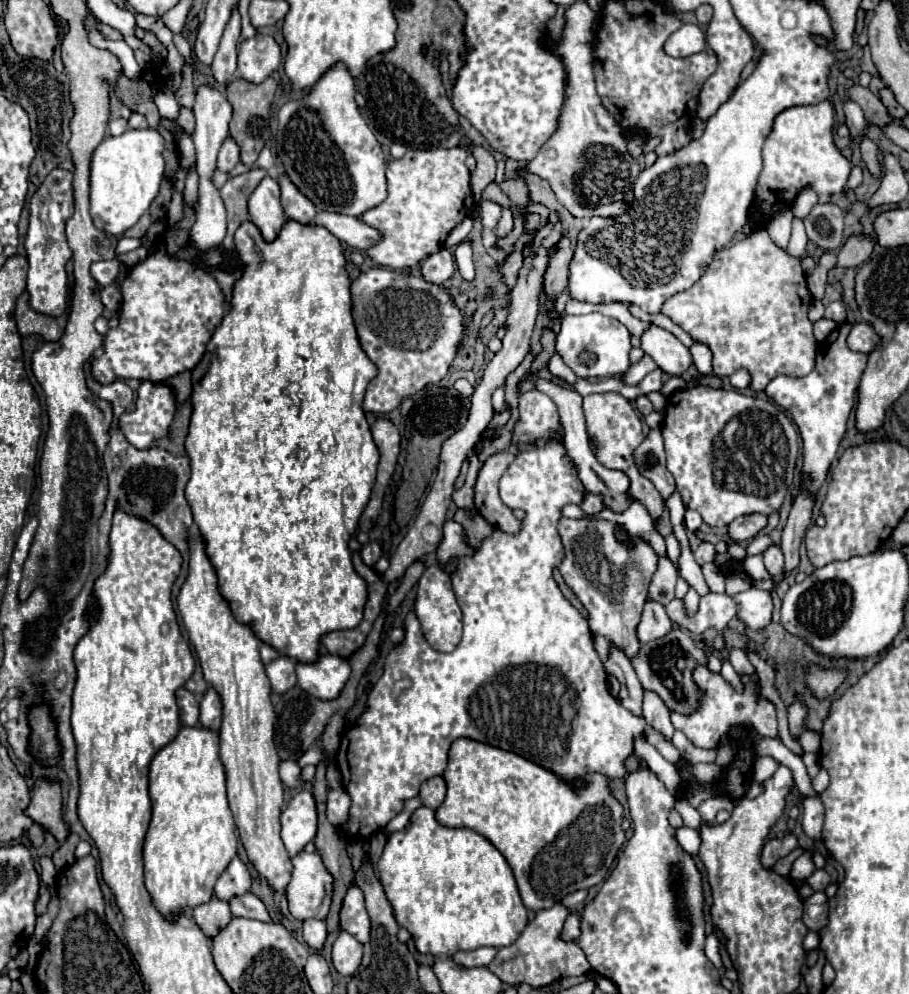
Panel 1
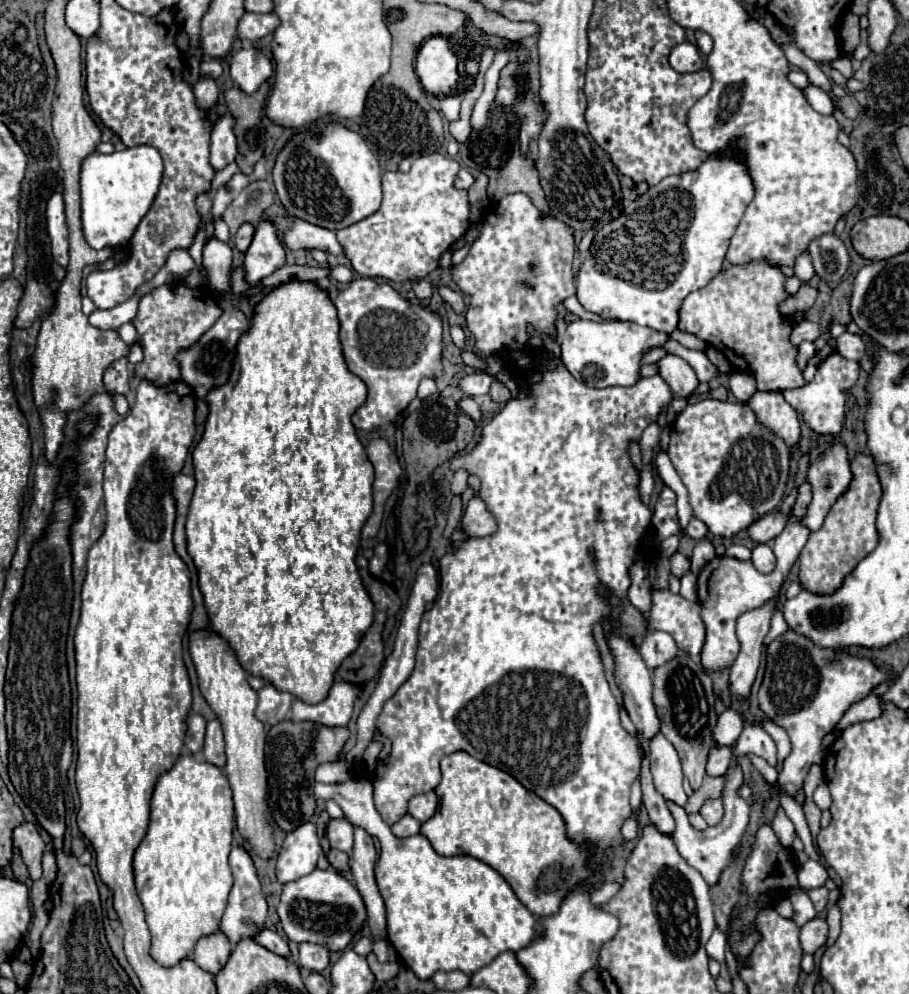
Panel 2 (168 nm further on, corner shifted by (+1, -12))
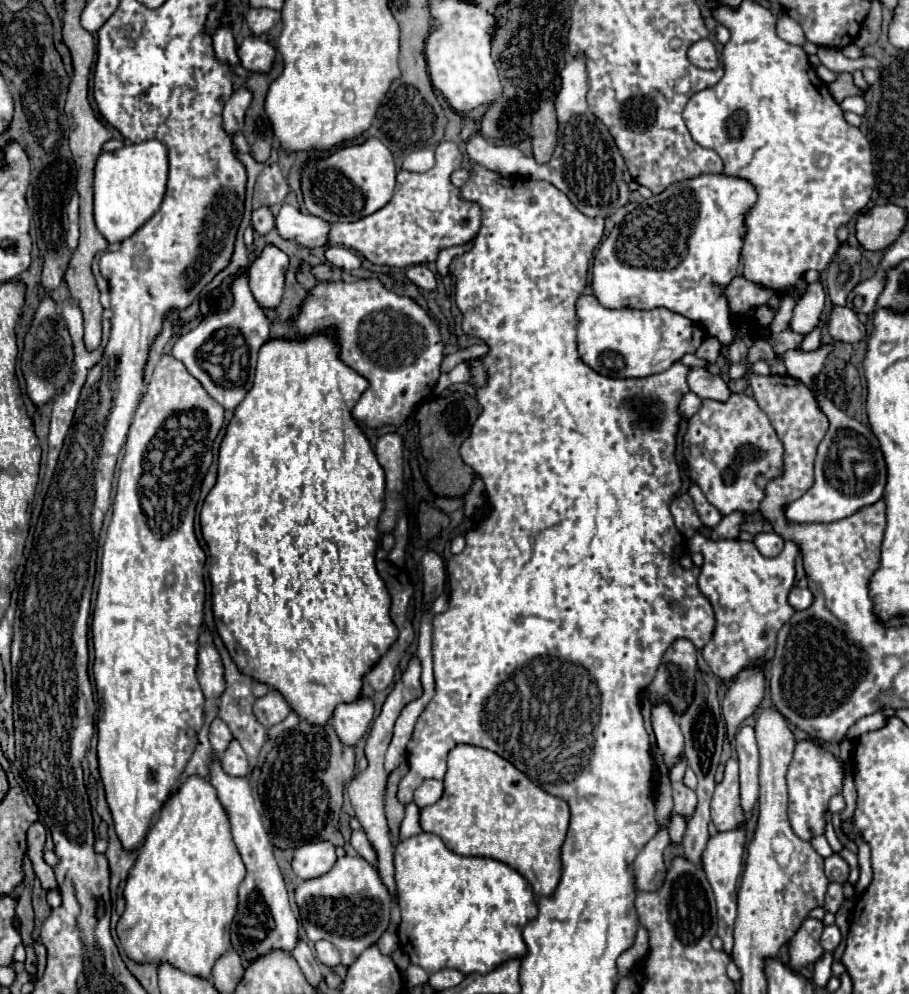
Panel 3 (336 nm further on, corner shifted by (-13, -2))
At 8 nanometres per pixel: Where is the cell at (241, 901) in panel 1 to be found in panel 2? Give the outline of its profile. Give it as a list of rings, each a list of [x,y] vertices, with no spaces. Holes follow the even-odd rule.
[[[264,928],[262,932],[256,934],[256,942],[258,942],[260,946],[268,948],[270,952],[274,952],[274,954],[278,954],[278,956],[290,960],[290,948],[288,948],[288,942],[286,942],[282,936],[278,936],[276,932]]]

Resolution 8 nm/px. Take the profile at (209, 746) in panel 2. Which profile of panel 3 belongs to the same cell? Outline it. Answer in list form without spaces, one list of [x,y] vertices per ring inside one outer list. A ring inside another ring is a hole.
[[[232,738],[230,746],[222,754],[222,768],[230,776],[246,776],[250,772],[248,758],[246,758],[246,754],[244,754],[244,750],[236,738]]]

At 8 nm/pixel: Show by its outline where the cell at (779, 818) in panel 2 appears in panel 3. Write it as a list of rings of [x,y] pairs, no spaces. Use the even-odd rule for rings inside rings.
[[[802,740],[796,744],[794,758],[788,768],[788,818],[798,838],[810,840],[812,836],[824,834],[824,810],[828,808],[830,796],[842,792],[842,762],[836,760],[816,740]]]

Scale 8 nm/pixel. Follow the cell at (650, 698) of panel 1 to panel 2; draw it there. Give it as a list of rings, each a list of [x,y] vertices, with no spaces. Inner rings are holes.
[[[662,734],[650,742],[650,772],[654,788],[664,796],[664,800],[670,800],[678,806],[686,804],[680,758],[676,754],[676,748]]]

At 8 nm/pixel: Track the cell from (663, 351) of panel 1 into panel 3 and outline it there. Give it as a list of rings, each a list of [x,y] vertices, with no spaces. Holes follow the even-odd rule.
[[[692,366],[688,374],[688,386],[694,394],[700,398],[712,398],[712,400],[724,400],[732,392],[728,390],[726,382],[718,376],[708,372],[706,366]]]

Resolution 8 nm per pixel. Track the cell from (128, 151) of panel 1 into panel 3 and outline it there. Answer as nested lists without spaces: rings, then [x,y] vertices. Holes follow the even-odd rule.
[[[160,140],[126,144],[114,152],[102,152],[94,170],[94,220],[110,242],[130,238],[158,208],[166,192],[168,148]]]

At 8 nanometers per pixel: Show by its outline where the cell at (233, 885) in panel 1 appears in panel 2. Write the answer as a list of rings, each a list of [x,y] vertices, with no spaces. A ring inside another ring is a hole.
[[[234,844],[232,850],[230,850],[230,856],[228,856],[228,862],[230,862],[230,868],[232,868],[232,874],[234,874],[234,886],[232,886],[232,892],[230,892],[230,898],[228,898],[228,906],[226,906],[224,916],[222,916],[220,930],[226,934],[226,938],[230,940],[232,948],[234,948],[234,944],[238,944],[238,940],[254,938],[266,926],[268,904],[266,904],[266,900],[262,896],[262,888],[260,888],[260,880],[258,880],[258,874],[256,874],[256,866],[254,866],[252,856],[248,854],[248,850],[244,846]]]

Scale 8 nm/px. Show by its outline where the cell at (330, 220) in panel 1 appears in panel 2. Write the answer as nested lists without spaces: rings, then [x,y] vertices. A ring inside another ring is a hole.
[[[294,220],[282,234],[282,242],[288,250],[324,250],[328,254],[342,254],[342,246],[336,240],[336,232],[314,226],[304,220]]]

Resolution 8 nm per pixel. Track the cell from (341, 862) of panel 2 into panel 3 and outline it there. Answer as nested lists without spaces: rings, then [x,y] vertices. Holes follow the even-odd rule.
[[[300,720],[292,730],[284,730],[266,756],[262,766],[258,796],[264,818],[270,828],[272,844],[278,848],[302,846],[304,842],[330,840],[334,846],[344,846],[338,832],[338,816],[342,808],[342,786],[354,776],[354,746],[340,742],[330,724],[314,726]]]

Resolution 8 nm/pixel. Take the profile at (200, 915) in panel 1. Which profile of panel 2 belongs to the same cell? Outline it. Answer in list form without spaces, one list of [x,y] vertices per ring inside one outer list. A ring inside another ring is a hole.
[[[216,932],[212,936],[204,936],[204,938],[198,940],[192,960],[202,970],[216,976],[226,966],[226,960],[230,958],[230,952],[232,952],[230,940],[222,932]]]

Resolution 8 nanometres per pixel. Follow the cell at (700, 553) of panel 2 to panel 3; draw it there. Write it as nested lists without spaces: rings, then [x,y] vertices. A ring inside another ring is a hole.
[[[740,512],[724,516],[724,518],[722,518],[722,522],[712,530],[710,538],[712,538],[712,540],[720,540],[720,538],[738,538],[742,518],[744,518],[744,516],[742,516]]]

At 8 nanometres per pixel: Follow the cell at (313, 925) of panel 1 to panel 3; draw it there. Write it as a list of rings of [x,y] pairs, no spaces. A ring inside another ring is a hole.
[[[328,940],[316,942],[316,954],[318,954],[318,960],[324,966],[330,966],[332,968],[332,966],[338,966],[340,964],[340,952]]]

